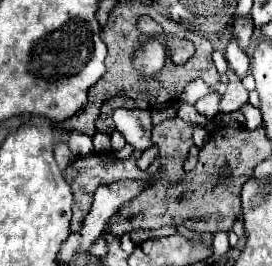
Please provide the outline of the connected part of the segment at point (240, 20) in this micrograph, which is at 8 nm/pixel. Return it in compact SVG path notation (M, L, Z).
M237 16L233 20L233 32L235 32L243 52L249 54L251 52L251 34L253 34L253 20L251 20L251 16Z

